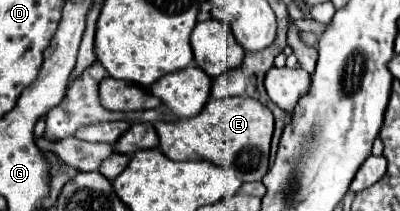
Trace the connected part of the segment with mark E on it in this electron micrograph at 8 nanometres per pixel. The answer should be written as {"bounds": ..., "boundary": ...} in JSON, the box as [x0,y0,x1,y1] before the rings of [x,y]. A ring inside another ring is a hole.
{"bounds":[154,99,274,181],"boundary":[[[210,99],[202,113],[192,119],[176,123],[158,121],[154,127],[160,137],[160,151],[172,161],[210,161],[216,167],[232,169],[240,181],[260,181],[268,173],[274,117],[256,99]]]}

